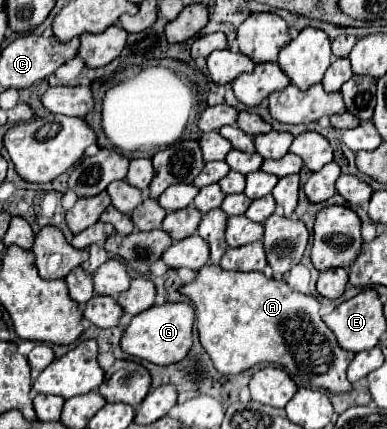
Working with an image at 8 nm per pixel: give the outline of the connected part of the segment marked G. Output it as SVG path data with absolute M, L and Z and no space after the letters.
M164 303L154 305L136 317L132 317L130 325L124 329L120 347L124 353L152 361L156 365L178 363L186 357L192 345L192 323L194 323L194 309L188 303Z

